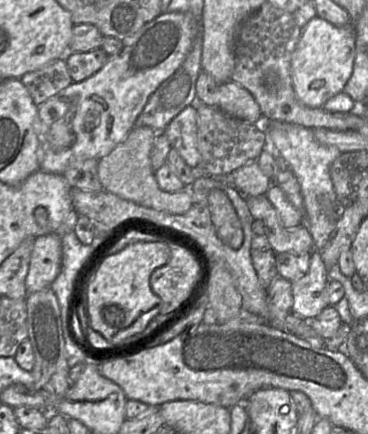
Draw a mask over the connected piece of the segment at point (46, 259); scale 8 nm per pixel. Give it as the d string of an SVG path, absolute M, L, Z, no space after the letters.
M50 233L35 238L25 280L27 295L50 287L60 272L61 236Z

